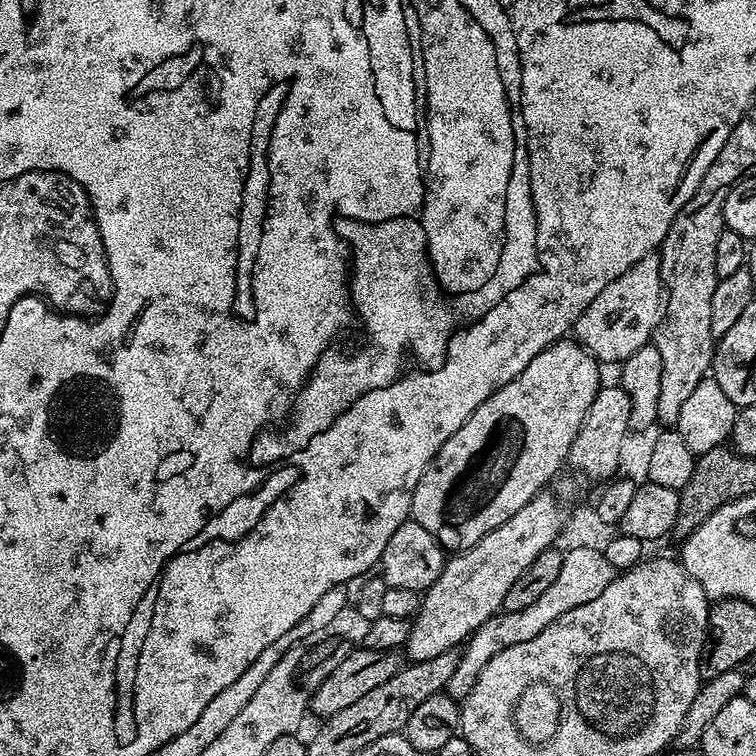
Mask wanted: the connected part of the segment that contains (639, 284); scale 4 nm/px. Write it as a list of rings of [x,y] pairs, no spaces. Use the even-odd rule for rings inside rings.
[[[653,254],[642,258],[626,274],[614,278],[590,306],[586,306],[583,314],[576,319],[574,336],[584,349],[597,361],[605,365],[619,365],[634,350],[638,350],[643,344],[653,339],[656,327],[664,317],[664,302],[666,289],[664,287],[664,275],[660,269],[660,257]]]

